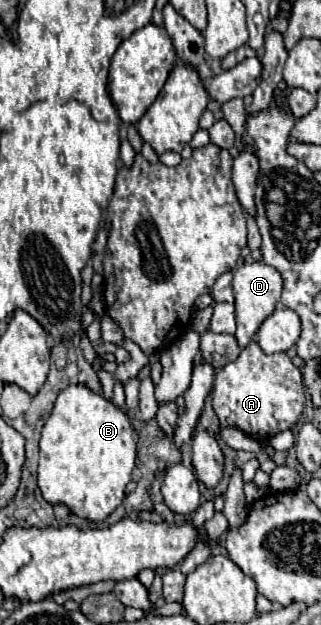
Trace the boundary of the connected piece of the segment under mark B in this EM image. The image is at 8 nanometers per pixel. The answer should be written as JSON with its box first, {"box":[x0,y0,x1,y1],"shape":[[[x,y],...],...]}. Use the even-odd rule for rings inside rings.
{"box":[38,385,136,521],"shape":[[[68,385],[42,429],[38,487],[48,503],[62,503],[74,515],[104,521],[124,499],[136,461],[136,435],[128,415],[88,385]]]}

